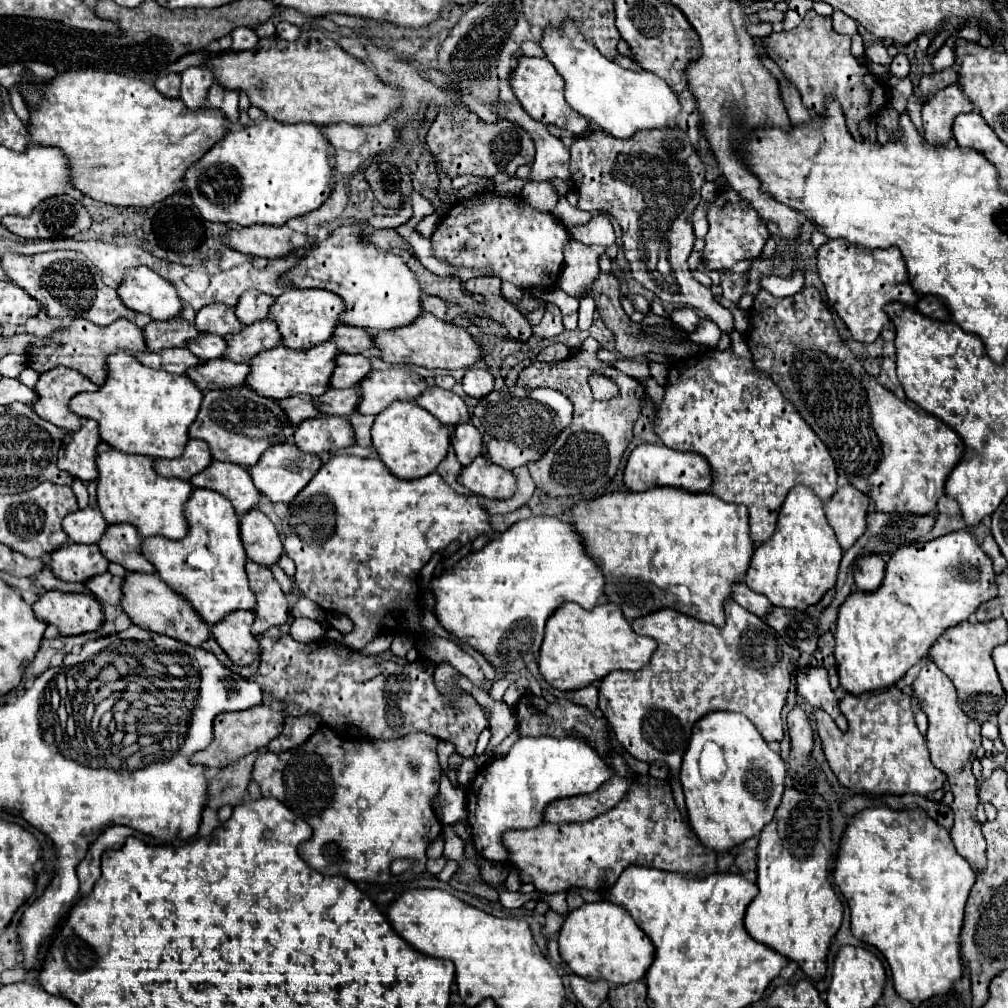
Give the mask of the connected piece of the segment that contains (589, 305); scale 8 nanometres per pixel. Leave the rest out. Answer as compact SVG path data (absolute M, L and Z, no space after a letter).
M584 296L580 300L580 320L578 320L578 328L580 330L590 328L592 320L594 320L594 312L596 312L596 304L594 304L592 296Z

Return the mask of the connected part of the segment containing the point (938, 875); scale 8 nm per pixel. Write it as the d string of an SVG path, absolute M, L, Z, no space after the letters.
M886 804L864 808L852 818L842 834L832 876L852 910L852 934L884 954L890 964L898 996L908 1002L922 1002L936 994L946 994L952 988L952 984L962 976L958 956L960 928L976 874L956 852L946 828L940 828L920 806L904 810L892 810Z

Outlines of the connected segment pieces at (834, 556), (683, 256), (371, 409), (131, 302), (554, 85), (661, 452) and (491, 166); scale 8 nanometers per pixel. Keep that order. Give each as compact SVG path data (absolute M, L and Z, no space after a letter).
M796 486L788 492L770 540L758 544L750 558L744 584L758 594L764 594L772 606L802 610L818 600L834 586L842 548L832 526L826 520L822 500L806 486Z
M678 126L654 128L654 132L638 132L638 136L632 136L630 140L616 140L608 132L594 130L570 146L570 172L574 176L574 190L578 192L578 208L588 212L604 210L620 224L624 256L638 284L654 292L662 302L686 304L704 312L724 332L734 330L734 318L730 310L714 302L710 288L694 280L688 268L688 256L696 240L692 230L692 212L700 204L700 188L706 180L706 166L702 164L684 130Z
M390 368L382 372L372 370L360 382L362 404L358 412L376 416L396 400L416 400L426 388L428 382L406 368Z
M146 266L126 270L116 292L126 308L146 314L152 320L170 320L182 310L176 288Z
M520 56L518 64L510 76L510 88L522 108L542 124L554 124L558 128L568 130L570 134L586 134L588 120L580 116L570 104L564 100L564 78L556 72L556 68L546 58L528 58Z
M640 444L636 446L626 462L624 468L624 484L632 492L644 492L654 486L672 486L684 488L690 492L706 492L712 484L712 470L704 456L672 450L664 444Z
M462 104L456 108L442 108L430 126L428 148L440 158L448 178L456 176L486 176L492 178L498 172L506 172L514 178L514 170L524 164L524 154L532 154L534 158L534 142L532 138L516 124L508 120L500 120L494 124L482 122L474 112L466 110Z

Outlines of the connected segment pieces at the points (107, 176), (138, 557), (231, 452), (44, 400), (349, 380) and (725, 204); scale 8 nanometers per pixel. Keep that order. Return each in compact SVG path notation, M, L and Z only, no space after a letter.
M92 68L70 70L64 74L60 72L54 76L54 80L50 80L50 88L46 88L46 100L42 100L38 108L28 110L30 142L60 148L70 164L70 184L84 196L112 206L146 208L172 196L180 188L186 168L198 162L226 134L226 118L218 110L202 108L192 112L182 104L182 100L170 100L162 96L152 84L146 84L144 80Z
M112 524L102 534L98 548L110 562L116 562L130 572L154 574L154 566L146 562L140 552L140 542L142 538L132 524Z
M222 388L222 390L208 390L202 398L200 412L190 426L190 438L204 440L210 446L210 454L214 460L220 462L234 462L238 466L250 468L254 466L262 452L274 444L290 440L296 426L288 422L282 408L276 400L262 398L250 388Z
M54 368L40 376L38 384L34 386L34 392L38 394L38 400L30 406L40 418L74 432L80 428L80 418L68 410L68 402L72 396L80 392L94 392L98 390L96 384L86 380L82 374L70 370L70 368Z
M338 354L334 364L336 368L330 378L332 388L354 388L372 370L372 362L360 354Z
M732 190L718 194L716 202L708 204L708 222L710 230L706 234L706 248L702 252L702 262L716 272L720 272L722 268L730 268L740 260L758 258L770 236L770 232L766 230L766 222L762 222L758 212L750 208L750 204Z

